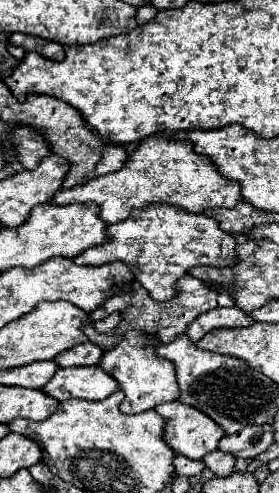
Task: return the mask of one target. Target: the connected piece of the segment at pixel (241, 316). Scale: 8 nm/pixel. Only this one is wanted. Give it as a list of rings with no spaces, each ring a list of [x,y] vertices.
[[[230,307],[230,309],[212,309],[208,313],[202,313],[200,317],[196,317],[186,335],[196,343],[200,341],[208,331],[212,329],[220,329],[220,327],[246,327],[246,325],[252,325],[254,319],[250,319],[248,313],[244,313],[242,309],[238,307]]]

